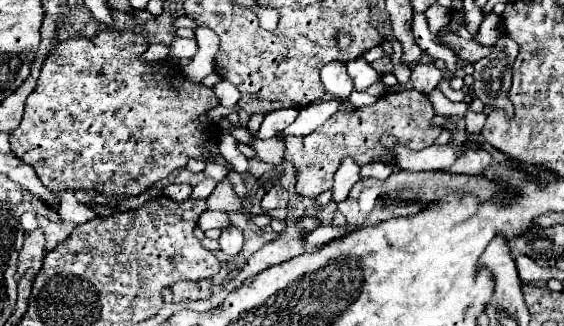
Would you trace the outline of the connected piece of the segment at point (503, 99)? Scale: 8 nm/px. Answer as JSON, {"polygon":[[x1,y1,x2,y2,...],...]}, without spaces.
{"polygon":[[502,35,492,47,492,53,474,63,474,95,492,107,500,107,512,117,512,105,508,101,508,87,512,81,512,65,518,57,520,45]]}

